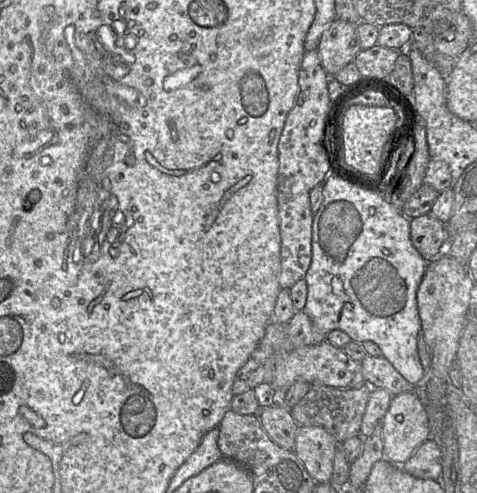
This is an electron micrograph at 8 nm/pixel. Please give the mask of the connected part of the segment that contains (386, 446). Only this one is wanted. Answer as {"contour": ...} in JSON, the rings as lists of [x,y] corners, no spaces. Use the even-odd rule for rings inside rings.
{"contour":[[[415,391],[392,396],[390,406],[382,419],[382,440],[384,458],[396,465],[403,465],[427,439],[431,431],[422,400]]]}

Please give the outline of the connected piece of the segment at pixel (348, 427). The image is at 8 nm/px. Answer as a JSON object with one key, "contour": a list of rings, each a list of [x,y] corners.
{"contour":[[[310,384],[309,391],[296,405],[290,408],[290,413],[299,426],[322,427],[338,443],[343,443],[360,433],[371,389],[368,384],[362,384],[355,388],[334,388],[321,384]]]}

